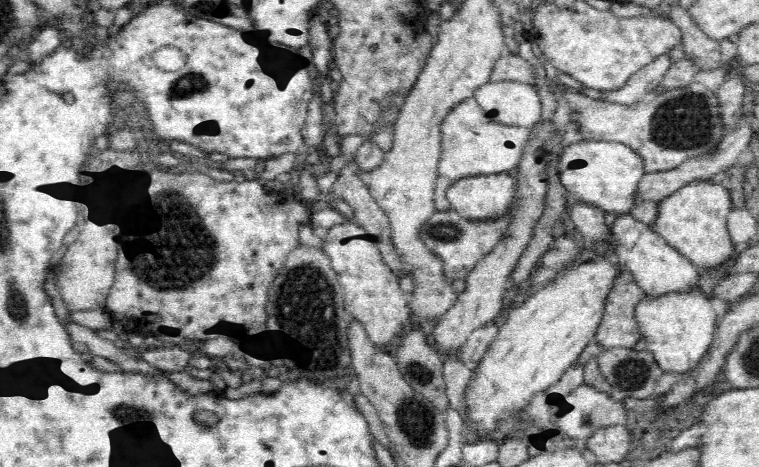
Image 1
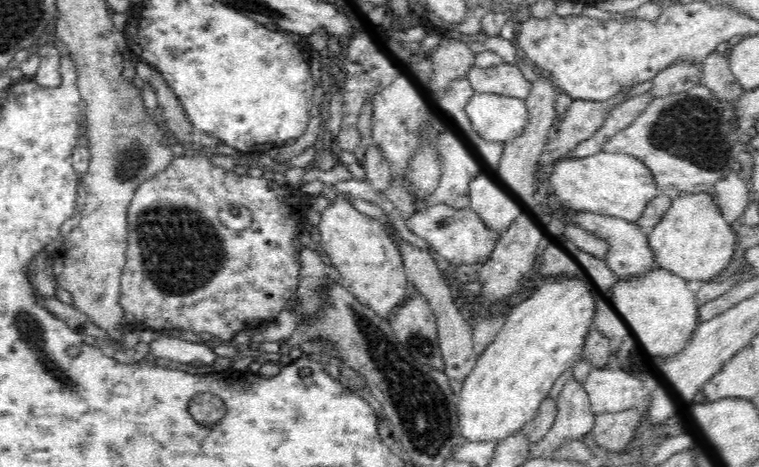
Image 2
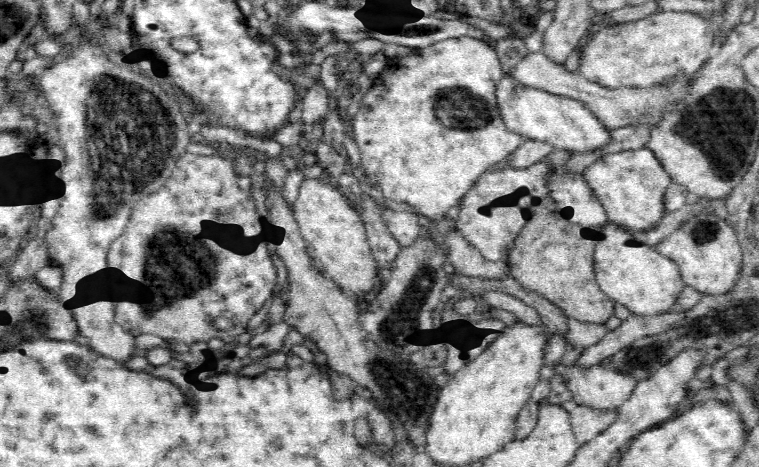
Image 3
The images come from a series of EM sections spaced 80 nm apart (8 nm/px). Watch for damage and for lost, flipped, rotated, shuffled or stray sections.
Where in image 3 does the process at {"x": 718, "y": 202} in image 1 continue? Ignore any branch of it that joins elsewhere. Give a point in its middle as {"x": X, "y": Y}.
{"x": 705, "y": 248}

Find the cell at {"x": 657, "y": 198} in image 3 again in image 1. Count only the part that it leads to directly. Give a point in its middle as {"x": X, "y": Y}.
{"x": 608, "y": 175}

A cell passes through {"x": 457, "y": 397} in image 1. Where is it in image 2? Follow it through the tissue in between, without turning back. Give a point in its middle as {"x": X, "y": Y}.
{"x": 456, "y": 339}

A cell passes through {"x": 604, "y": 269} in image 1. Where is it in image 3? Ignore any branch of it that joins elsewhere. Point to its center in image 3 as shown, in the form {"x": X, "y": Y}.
{"x": 476, "y": 414}

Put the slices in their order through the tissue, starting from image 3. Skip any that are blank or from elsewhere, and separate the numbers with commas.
3, 2, 1

